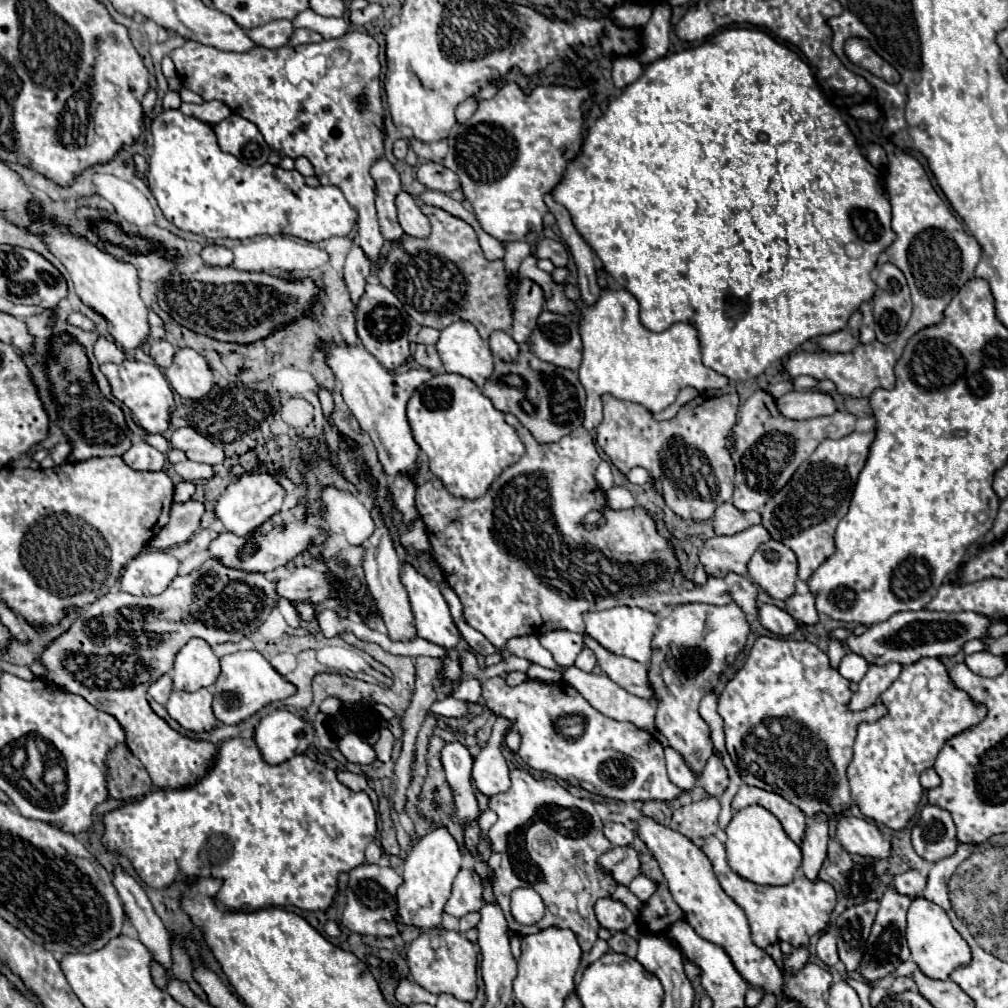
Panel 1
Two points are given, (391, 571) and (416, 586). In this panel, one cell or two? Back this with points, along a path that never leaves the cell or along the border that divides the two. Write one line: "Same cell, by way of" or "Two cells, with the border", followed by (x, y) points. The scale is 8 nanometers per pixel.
Two cells, with the border (402, 563), (401, 582), (402, 585), (406, 588), (406, 593), (408, 593), (409, 595), (410, 609), (413, 609), (414, 627), (417, 629), (418, 637)

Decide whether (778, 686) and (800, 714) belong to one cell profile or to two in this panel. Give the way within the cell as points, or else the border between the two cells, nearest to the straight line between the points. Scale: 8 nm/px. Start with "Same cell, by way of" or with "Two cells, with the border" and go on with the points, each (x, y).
Same cell, by way of (772, 705), (786, 704), (799, 706)

